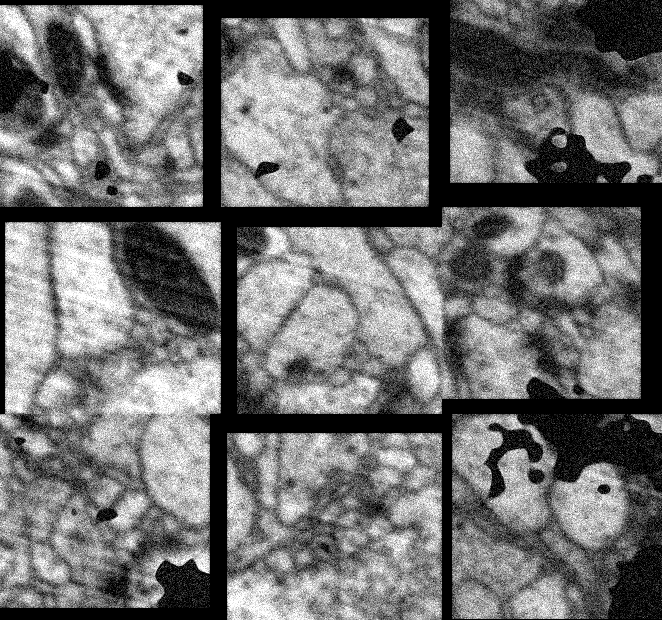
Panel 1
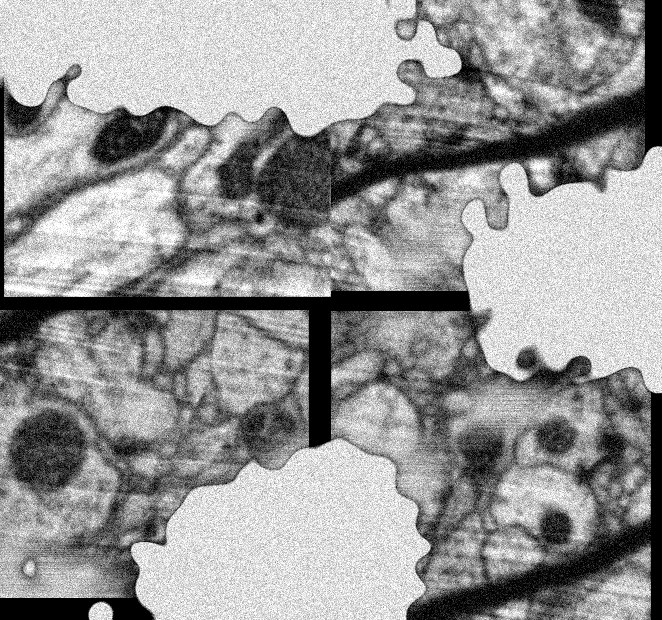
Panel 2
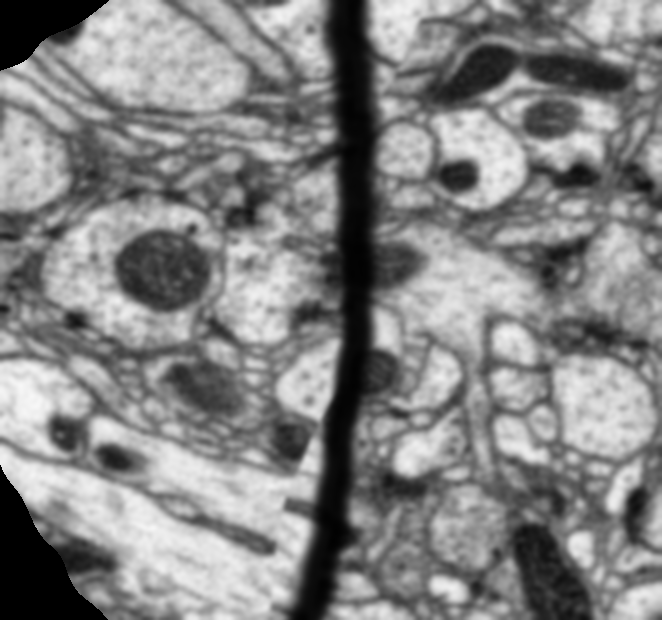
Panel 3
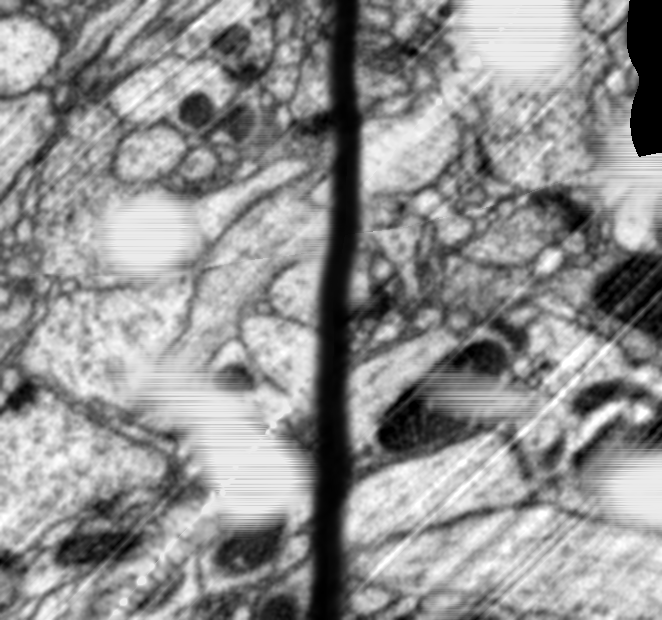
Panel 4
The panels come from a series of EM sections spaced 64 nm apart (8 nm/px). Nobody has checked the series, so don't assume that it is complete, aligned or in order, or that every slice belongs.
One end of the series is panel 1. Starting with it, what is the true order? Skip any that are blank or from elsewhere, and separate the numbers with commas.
1, 4, 2, 3

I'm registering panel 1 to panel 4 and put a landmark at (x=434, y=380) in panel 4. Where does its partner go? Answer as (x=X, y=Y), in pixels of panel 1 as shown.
(x=187, y=273)

